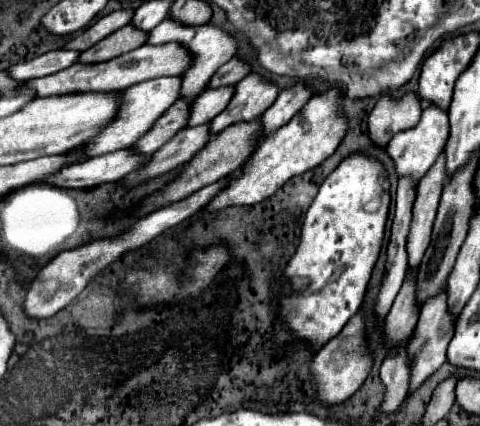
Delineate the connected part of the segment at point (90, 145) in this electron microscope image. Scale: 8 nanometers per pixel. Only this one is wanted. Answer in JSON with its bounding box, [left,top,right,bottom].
[68,78,180,162]

